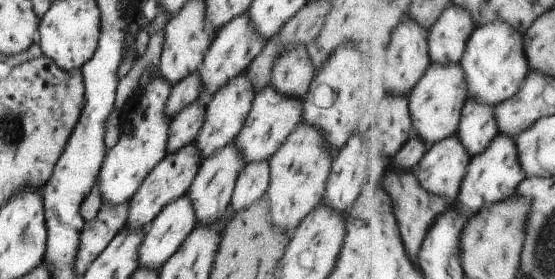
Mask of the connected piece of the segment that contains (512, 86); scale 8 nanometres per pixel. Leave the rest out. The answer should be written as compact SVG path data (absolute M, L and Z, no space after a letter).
M505 20L478 26L469 38L460 64L466 73L468 100L475 98L493 107L517 95L531 71L525 35Z

